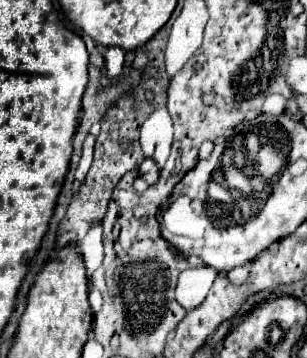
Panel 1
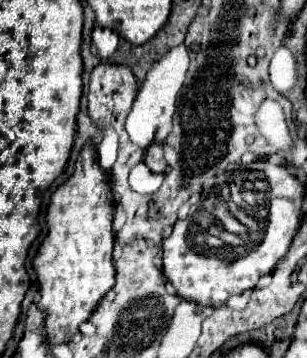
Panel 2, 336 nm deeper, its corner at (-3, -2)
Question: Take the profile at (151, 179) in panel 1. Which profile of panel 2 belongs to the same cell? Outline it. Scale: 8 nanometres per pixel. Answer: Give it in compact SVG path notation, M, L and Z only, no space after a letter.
M154 144L148 146L146 154L144 154L144 164L152 170L152 172L166 172L168 164L164 160L164 146L162 144Z

